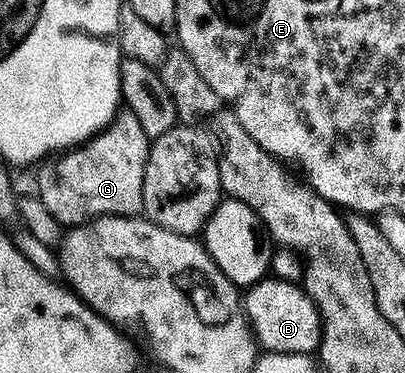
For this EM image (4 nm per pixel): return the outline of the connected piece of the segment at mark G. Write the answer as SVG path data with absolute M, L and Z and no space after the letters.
M121 109L105 130L55 160L45 161L35 171L35 193L64 228L83 226L96 218L137 217L144 209L142 176L146 172L149 145L150 140L142 132L142 124L138 124L134 112Z

